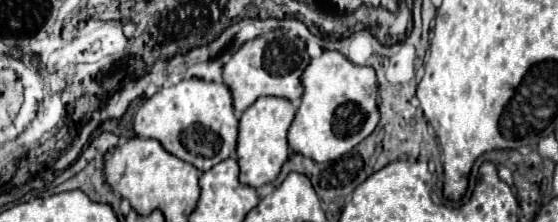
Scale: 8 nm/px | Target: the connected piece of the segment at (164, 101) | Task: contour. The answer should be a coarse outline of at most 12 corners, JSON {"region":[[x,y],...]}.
{"region":[[225,83],[161,87],[135,113],[137,137],[207,171],[235,153]]}

